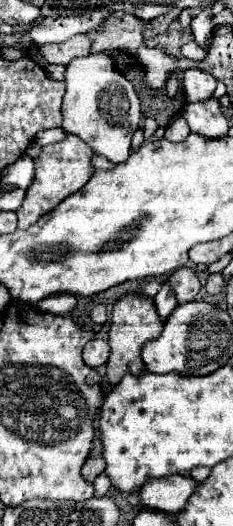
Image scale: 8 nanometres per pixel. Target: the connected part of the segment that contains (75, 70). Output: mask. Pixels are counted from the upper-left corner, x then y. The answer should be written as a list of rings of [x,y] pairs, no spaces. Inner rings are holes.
[[[91,53],[87,57],[77,57],[67,65],[65,71],[67,91],[63,97],[63,129],[67,133],[79,135],[97,155],[103,155],[111,163],[123,163],[129,157],[131,137],[139,129],[141,121],[141,103],[133,85],[115,69],[113,59],[107,53]]]

